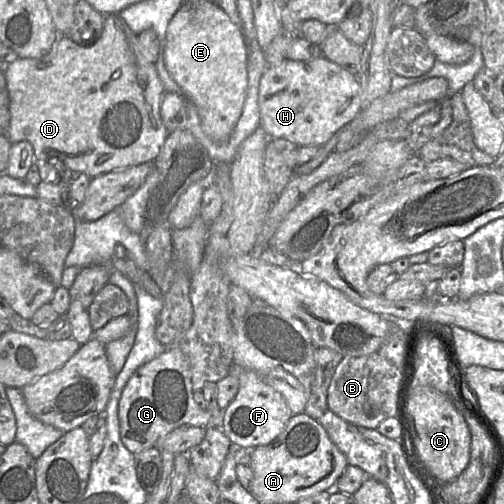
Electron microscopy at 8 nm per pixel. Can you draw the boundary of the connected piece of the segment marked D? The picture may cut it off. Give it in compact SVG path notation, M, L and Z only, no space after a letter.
M118 13L105 15L104 27L101 36L92 45L82 46L75 43L67 35L60 35L49 53L41 58L18 58L4 66L4 76L9 93L10 123L7 131L7 139L10 143L28 141L34 150L35 163L45 161L49 156L55 155L74 174L84 173L90 178L110 171L129 168L146 162L153 162L158 156L168 130L162 122L160 115L160 103L166 92L158 75L156 63L148 62L142 55L138 35L135 34Z

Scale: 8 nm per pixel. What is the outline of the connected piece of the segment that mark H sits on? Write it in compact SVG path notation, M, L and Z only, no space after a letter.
M324 56L310 61L295 61L285 59L277 65L269 65L263 73L258 93L258 103L260 108L260 126L264 129L270 139L284 138L297 144L298 146L323 146L340 129L349 124L361 111L361 87L357 77L338 64L330 61Z

